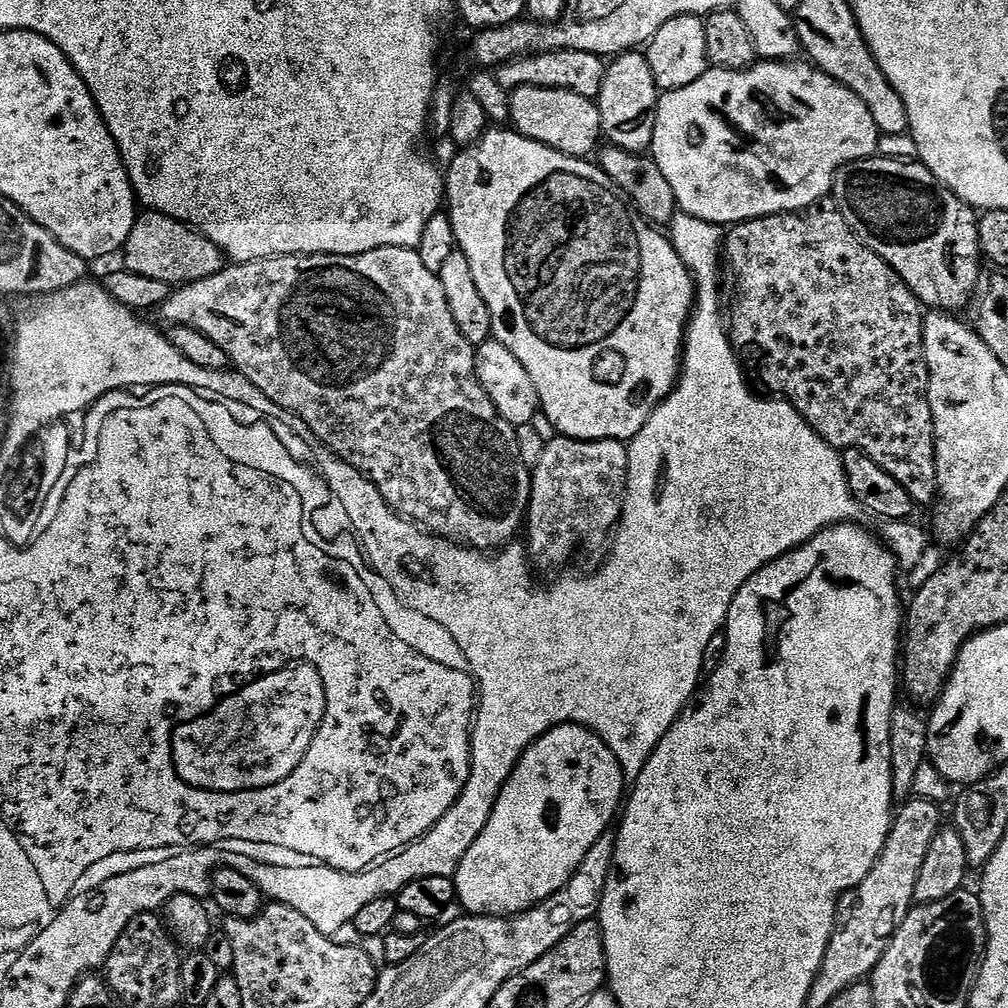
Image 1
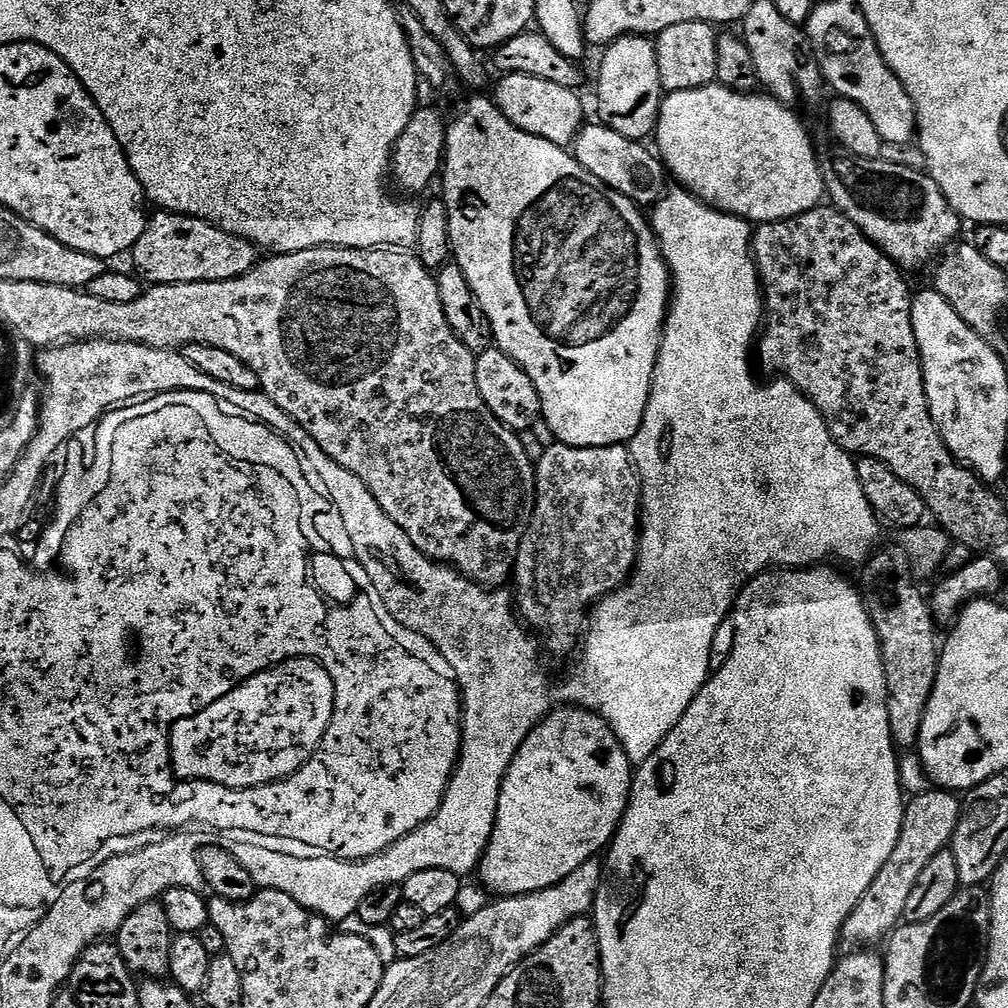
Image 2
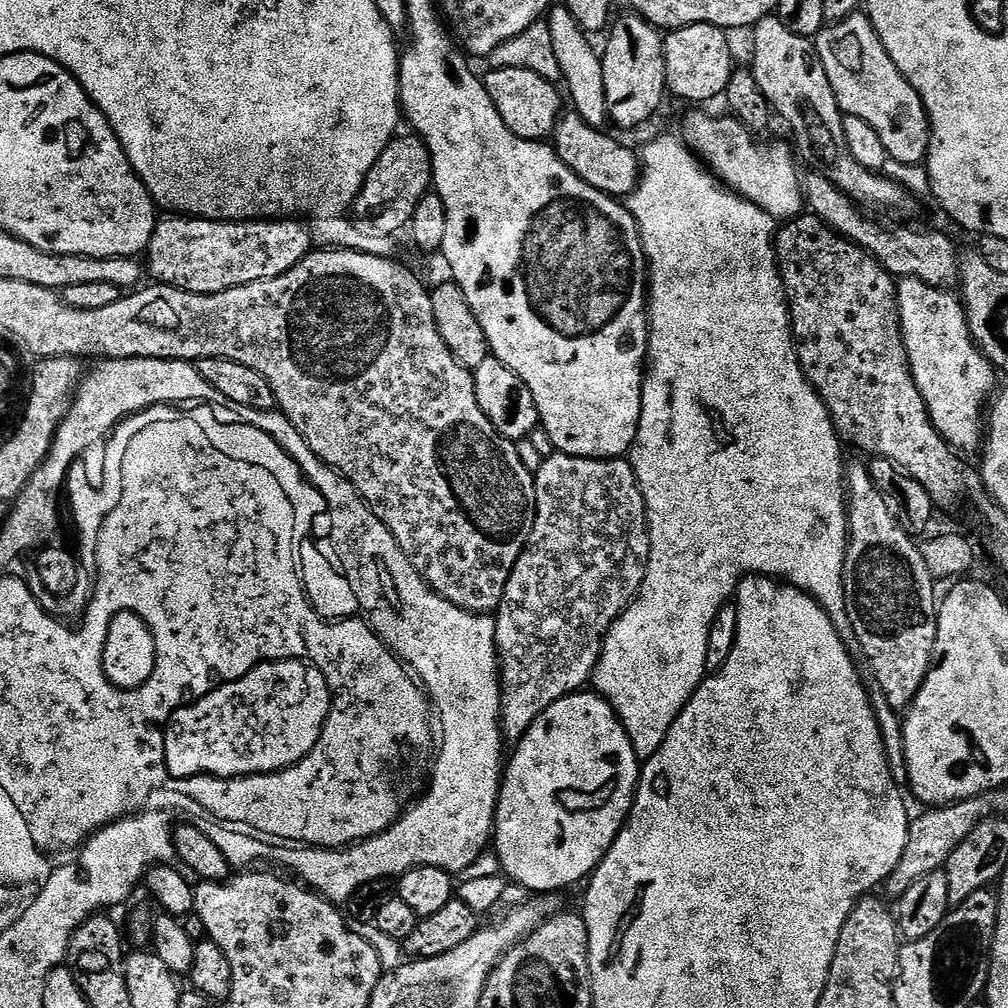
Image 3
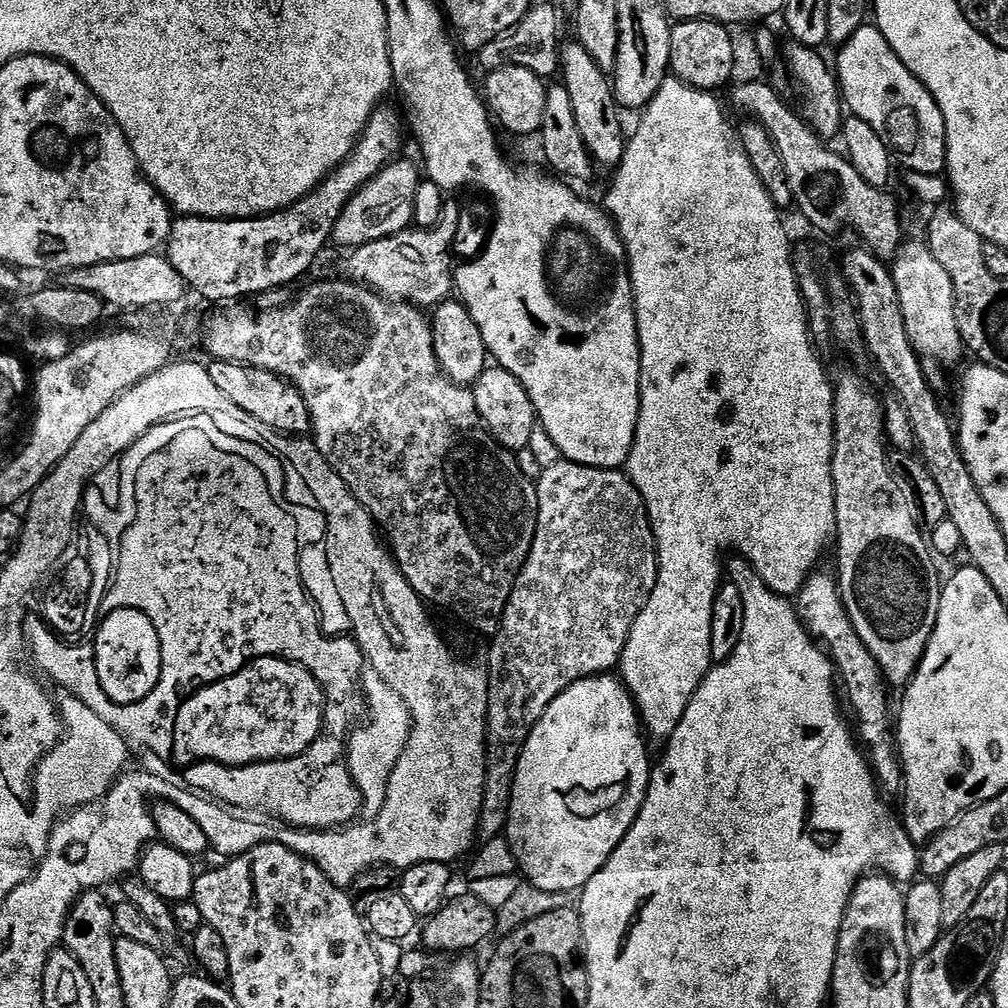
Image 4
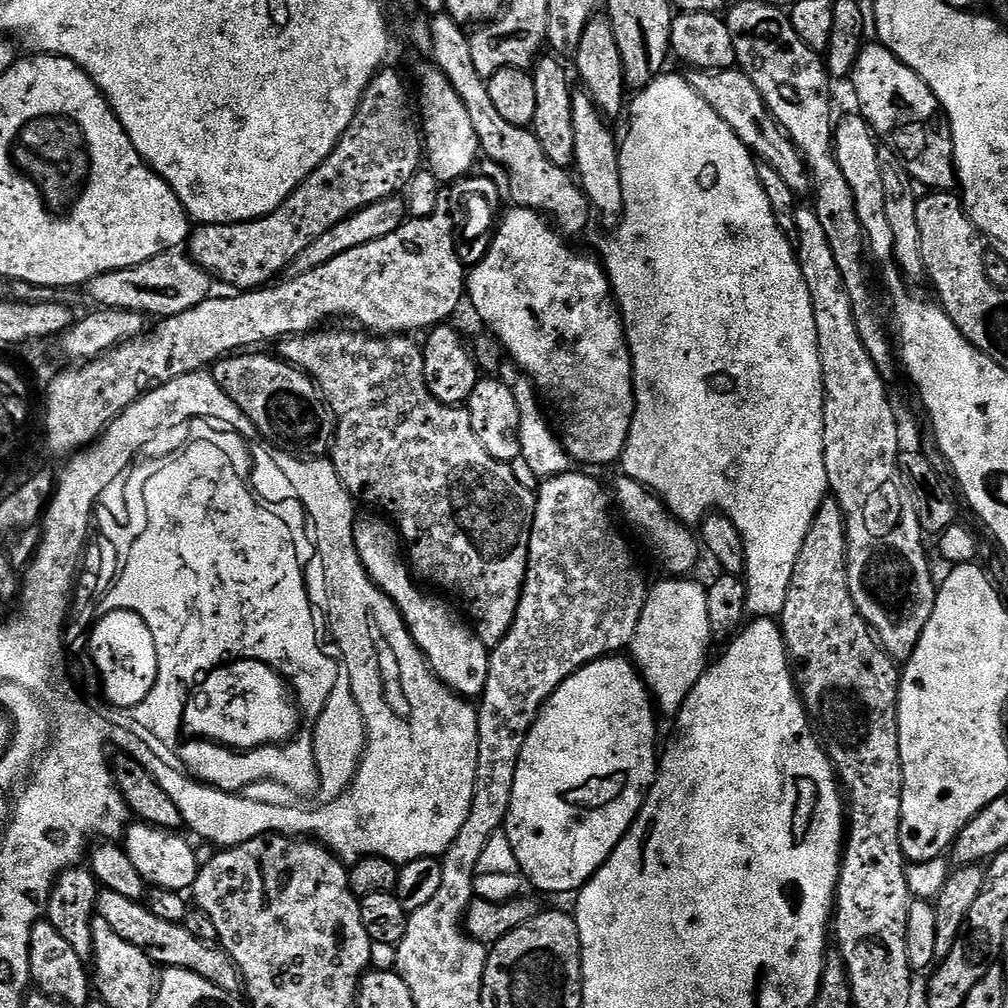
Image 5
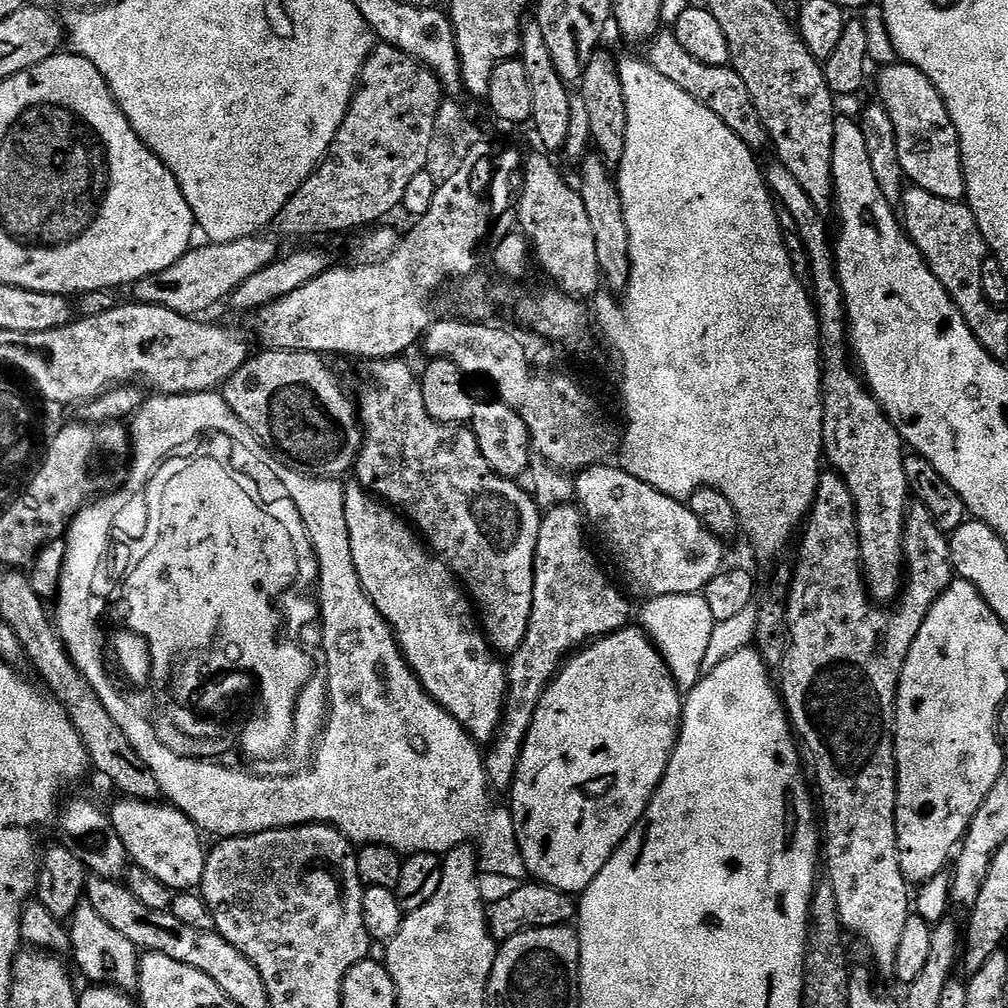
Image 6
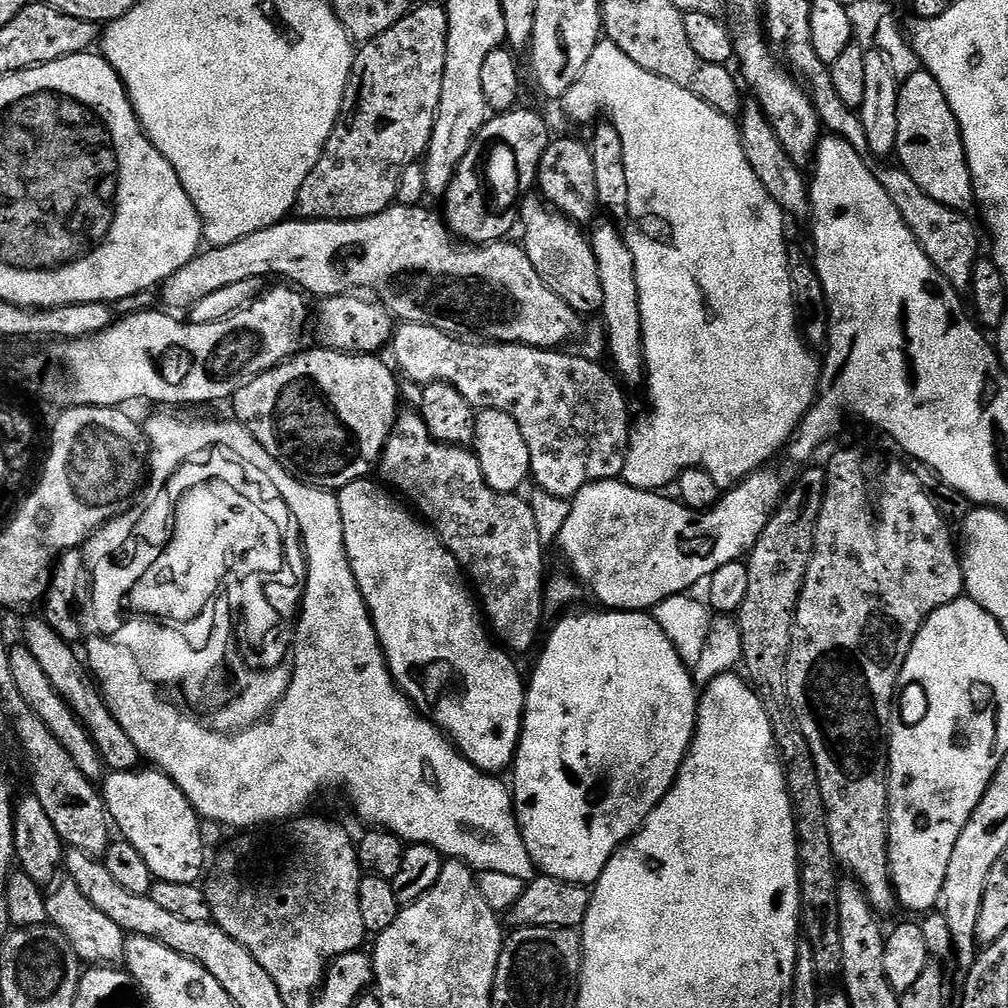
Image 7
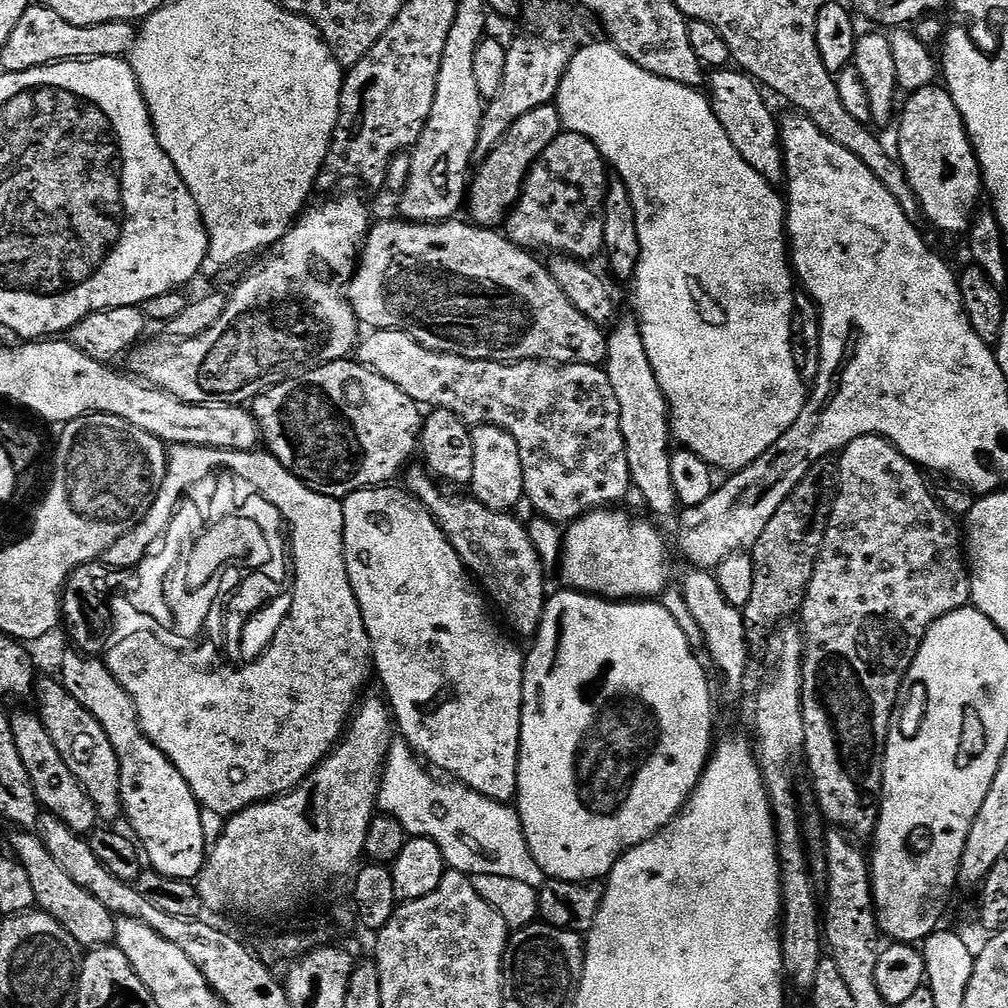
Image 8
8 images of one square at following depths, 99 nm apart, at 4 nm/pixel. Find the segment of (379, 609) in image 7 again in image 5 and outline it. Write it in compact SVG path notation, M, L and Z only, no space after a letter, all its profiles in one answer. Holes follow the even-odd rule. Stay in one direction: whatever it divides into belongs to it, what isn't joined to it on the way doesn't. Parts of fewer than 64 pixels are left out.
M368 515L372 516L365 520L364 517L357 519L354 526L354 544L368 576L392 599L394 606L402 614L414 642L420 647L420 653L428 659L432 673L459 696L483 696L488 681L490 650L472 631L471 623L459 611L452 612L447 599L439 595L431 596L419 588L421 585L406 559L406 549L395 527L379 515Z

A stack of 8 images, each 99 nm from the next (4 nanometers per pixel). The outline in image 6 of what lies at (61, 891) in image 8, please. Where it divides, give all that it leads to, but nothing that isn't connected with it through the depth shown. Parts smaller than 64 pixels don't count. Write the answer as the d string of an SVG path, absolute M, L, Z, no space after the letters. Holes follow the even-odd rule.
M82 903L76 907L68 937L72 940L71 955L76 955L76 964L89 976L91 983L96 986L111 986L121 990L136 990L140 986L140 958L141 949L130 942L110 926L99 914L94 914L94 906Z

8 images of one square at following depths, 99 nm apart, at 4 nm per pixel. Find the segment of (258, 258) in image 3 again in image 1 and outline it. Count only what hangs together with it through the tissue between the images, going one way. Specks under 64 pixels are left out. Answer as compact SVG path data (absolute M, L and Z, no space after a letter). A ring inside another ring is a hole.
M144 210L137 215L134 230L126 238L122 249L123 267L146 278L158 278L173 286L193 284L202 278L218 274L226 266L226 257L210 238L196 231L190 224L170 218L159 210Z

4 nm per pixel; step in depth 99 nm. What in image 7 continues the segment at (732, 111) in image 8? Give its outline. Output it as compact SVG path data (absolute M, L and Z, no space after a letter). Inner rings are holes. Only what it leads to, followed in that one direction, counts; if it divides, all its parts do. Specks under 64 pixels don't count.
M748 102L743 105L738 127L746 162L750 162L750 170L758 174L758 182L766 186L766 194L770 194L770 198L774 198L774 202L778 202L778 206L789 217L797 216L798 219L807 221L810 216L809 177L792 161L790 154L786 154L782 142L778 142L778 134L774 134L774 126L770 126L759 104Z

